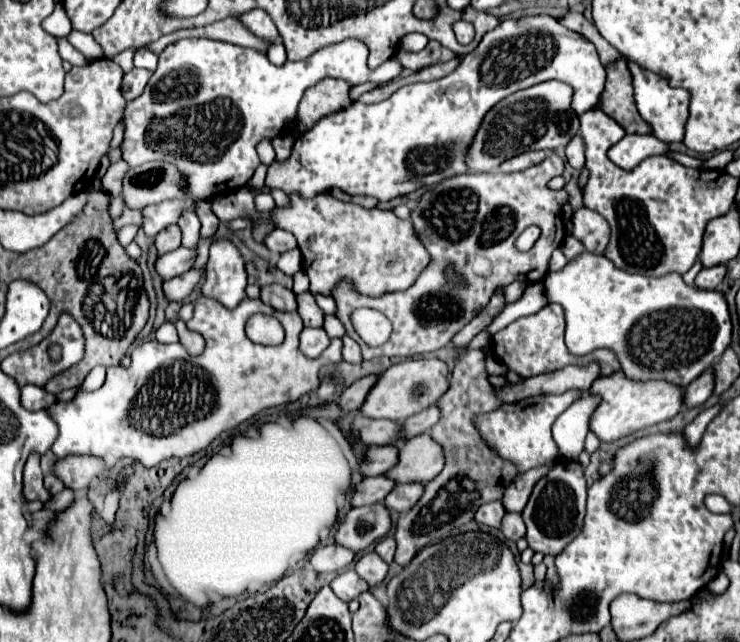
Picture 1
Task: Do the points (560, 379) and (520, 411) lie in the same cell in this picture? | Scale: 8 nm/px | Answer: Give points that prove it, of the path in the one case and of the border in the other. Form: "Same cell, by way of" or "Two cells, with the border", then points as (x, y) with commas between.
Two cells, with the border (504, 403), (520, 402), (522, 399), (539, 397), (543, 394), (564, 394), (567, 393), (569, 390), (578, 390), (580, 391), (580, 393), (582, 393)

